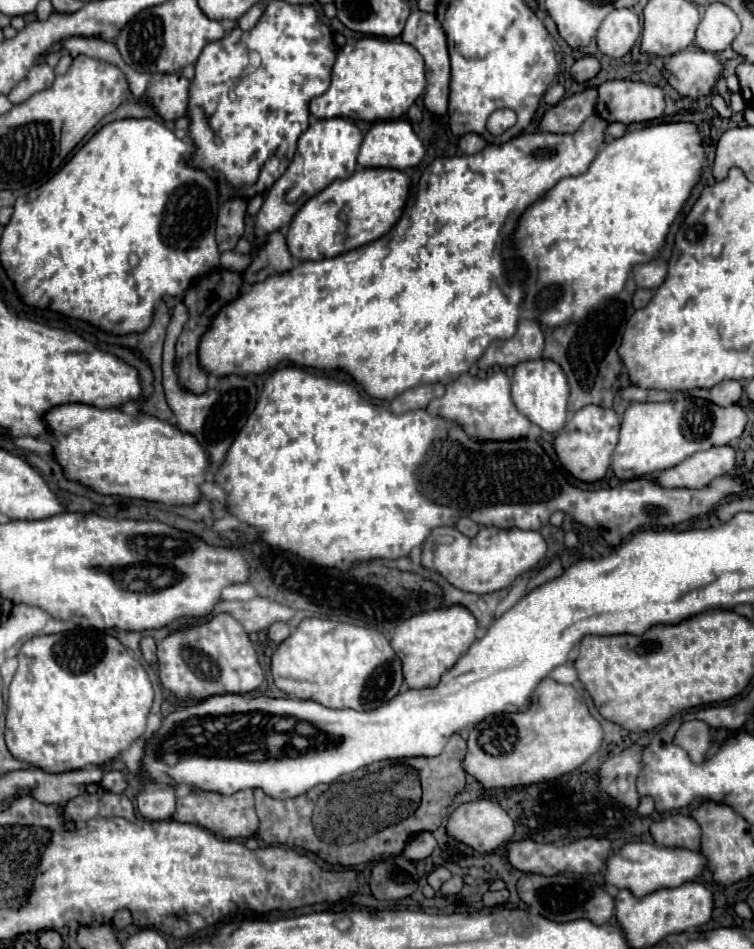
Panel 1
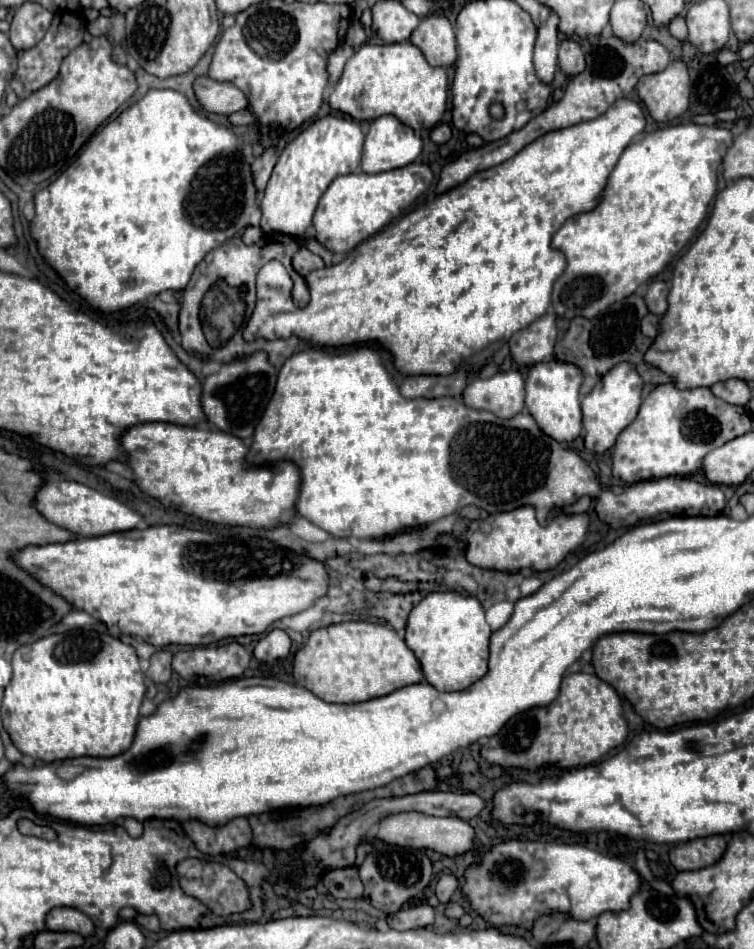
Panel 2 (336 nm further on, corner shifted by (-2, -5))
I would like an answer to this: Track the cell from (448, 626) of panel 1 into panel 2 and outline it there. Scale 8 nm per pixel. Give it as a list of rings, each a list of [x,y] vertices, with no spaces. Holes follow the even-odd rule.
[[[433,592],[427,594],[409,614],[405,644],[413,650],[421,662],[425,680],[441,690],[465,690],[487,672],[491,628],[485,622],[485,610],[473,596],[457,592]]]

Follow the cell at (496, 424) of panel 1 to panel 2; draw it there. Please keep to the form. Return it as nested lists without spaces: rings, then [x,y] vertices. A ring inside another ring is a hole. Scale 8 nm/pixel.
[[[517,370],[499,372],[491,378],[473,378],[465,392],[463,402],[475,410],[493,412],[499,418],[513,418],[523,410],[523,378]]]

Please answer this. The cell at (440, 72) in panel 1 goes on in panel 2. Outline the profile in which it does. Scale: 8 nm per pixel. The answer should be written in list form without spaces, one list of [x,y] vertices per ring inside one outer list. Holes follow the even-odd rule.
[[[443,14],[423,18],[409,40],[423,52],[427,62],[433,66],[451,68],[457,60],[455,30]]]

